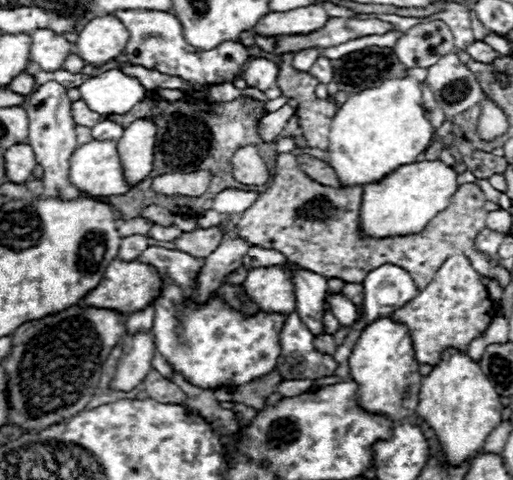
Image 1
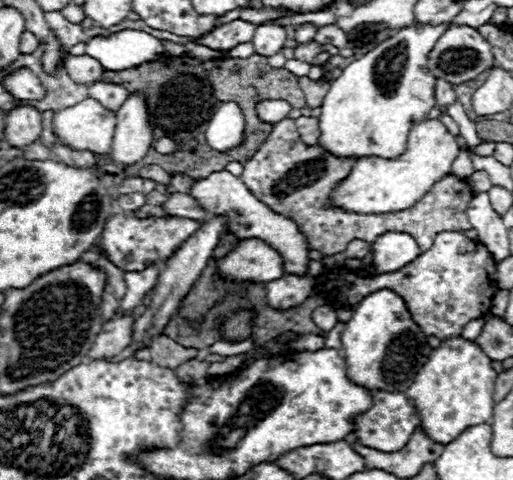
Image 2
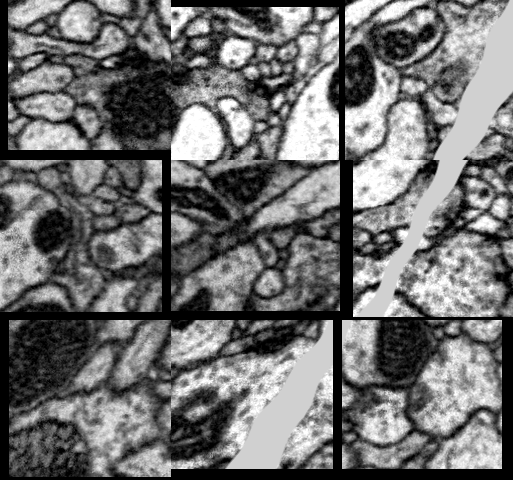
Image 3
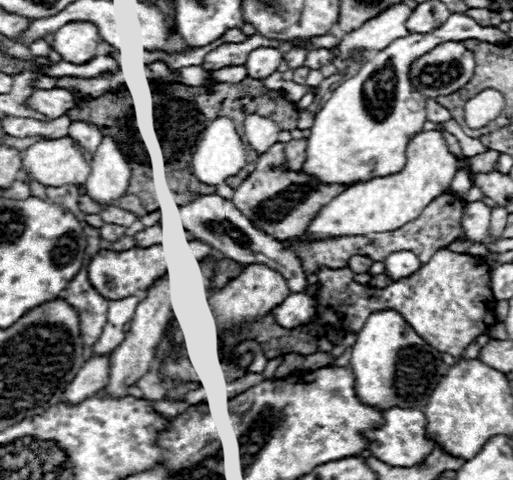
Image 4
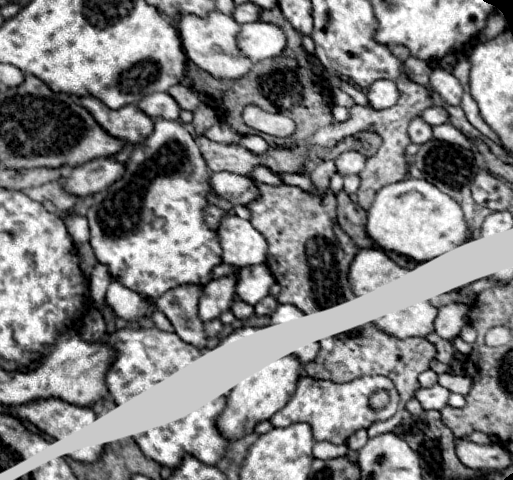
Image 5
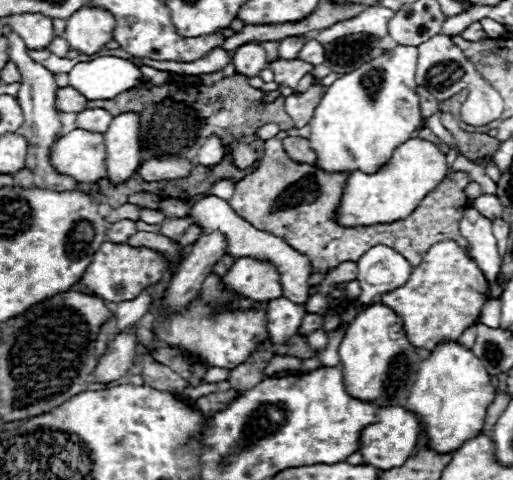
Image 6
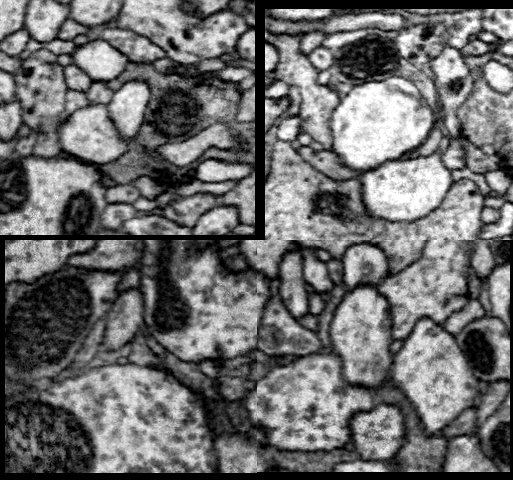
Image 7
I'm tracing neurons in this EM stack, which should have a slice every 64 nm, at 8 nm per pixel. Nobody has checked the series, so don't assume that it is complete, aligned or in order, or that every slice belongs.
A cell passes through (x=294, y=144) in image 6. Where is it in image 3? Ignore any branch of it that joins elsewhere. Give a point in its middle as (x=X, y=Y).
(x=269, y=140)

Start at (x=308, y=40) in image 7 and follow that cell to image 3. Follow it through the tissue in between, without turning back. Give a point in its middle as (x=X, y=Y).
(x=266, y=53)

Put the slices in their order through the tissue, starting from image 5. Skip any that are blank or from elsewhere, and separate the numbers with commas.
5, 7, 1, 6, 2, 4, 3

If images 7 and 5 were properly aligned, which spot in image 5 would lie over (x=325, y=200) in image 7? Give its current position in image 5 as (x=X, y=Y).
(x=317, y=235)

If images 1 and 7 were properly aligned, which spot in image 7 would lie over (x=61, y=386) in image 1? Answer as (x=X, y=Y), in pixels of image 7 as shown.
(x=45, y=349)

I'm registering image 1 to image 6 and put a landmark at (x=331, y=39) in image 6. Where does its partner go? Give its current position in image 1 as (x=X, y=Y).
(x=341, y=57)

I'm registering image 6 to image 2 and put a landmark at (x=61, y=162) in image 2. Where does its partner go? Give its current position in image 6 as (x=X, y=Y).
(x=48, y=195)

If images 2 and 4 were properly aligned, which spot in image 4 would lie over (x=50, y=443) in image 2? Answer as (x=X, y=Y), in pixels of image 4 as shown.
(x=37, y=478)

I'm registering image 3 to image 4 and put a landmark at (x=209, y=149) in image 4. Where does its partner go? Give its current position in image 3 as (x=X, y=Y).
(x=186, y=136)

